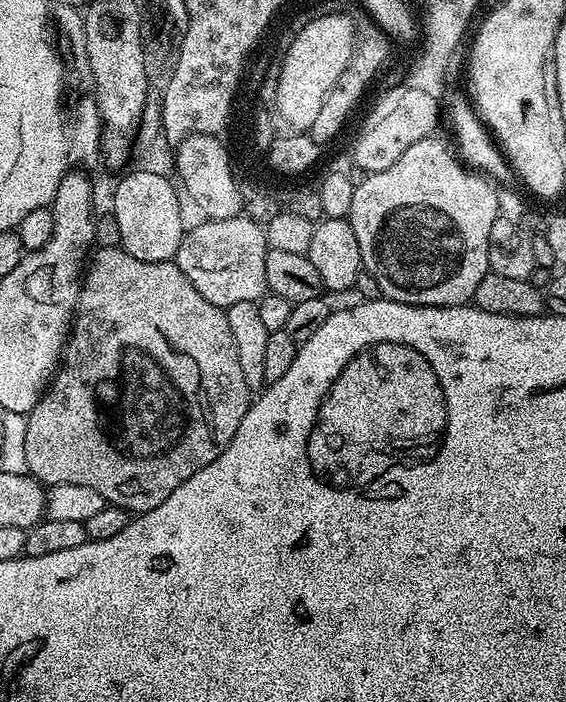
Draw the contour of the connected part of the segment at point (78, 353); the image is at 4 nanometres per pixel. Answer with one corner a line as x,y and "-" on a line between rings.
121,247
96,248
91,260
80,282
80,296
76,299
74,323
70,329
68,343
64,346
60,366
56,369
52,383
49,384
43,398
27,413
26,423
23,425
23,467
27,475
45,486
90,486
90,490
98,490
98,494
102,494
102,498
111,507
122,508
129,514
149,512
162,506
162,502
166,502
166,498
170,498
170,494
174,494
174,490
178,490
178,486
182,486
186,478
194,478
198,470
210,466
210,462
217,460
222,450
226,450
238,426
242,426
242,418
246,418
250,393
246,386
246,378
242,378
238,350
234,350
234,337
230,335
230,324
226,322
225,309
206,302
206,298
202,298
202,294
194,290
192,283
181,275
176,263
142,262
126,254

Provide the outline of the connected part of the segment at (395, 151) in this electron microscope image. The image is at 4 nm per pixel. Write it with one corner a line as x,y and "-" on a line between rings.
412,86
416,88
392,88
389,90
385,96
380,96
376,100
376,105
373,106
372,109
368,112
368,117
364,120
364,125
360,128
360,133
356,136
356,141
352,144
352,160
354,163
357,164
358,167
361,168
361,173
364,174
371,174
373,172
381,172
382,170
386,170
386,166
394,166
394,162
401,156
406,150
410,150
410,146
414,146
414,142
418,142
419,140
425,140
426,137
433,135
435,131
435,124
436,124
436,102
438,106
438,100
431,96
430,93
427,92
427,87
424,86

